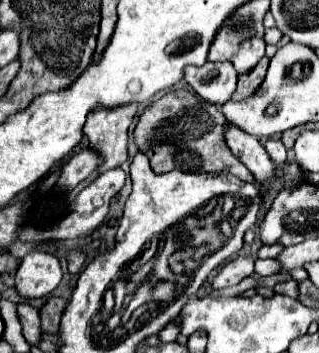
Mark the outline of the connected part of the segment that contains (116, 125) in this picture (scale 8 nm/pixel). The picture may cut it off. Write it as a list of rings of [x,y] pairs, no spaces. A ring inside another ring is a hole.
[[[123,106],[117,110],[95,108],[91,116],[87,116],[87,124],[83,128],[89,148],[99,154],[101,164],[97,172],[105,172],[111,168],[119,168],[127,160],[127,130],[137,112],[137,106]]]

